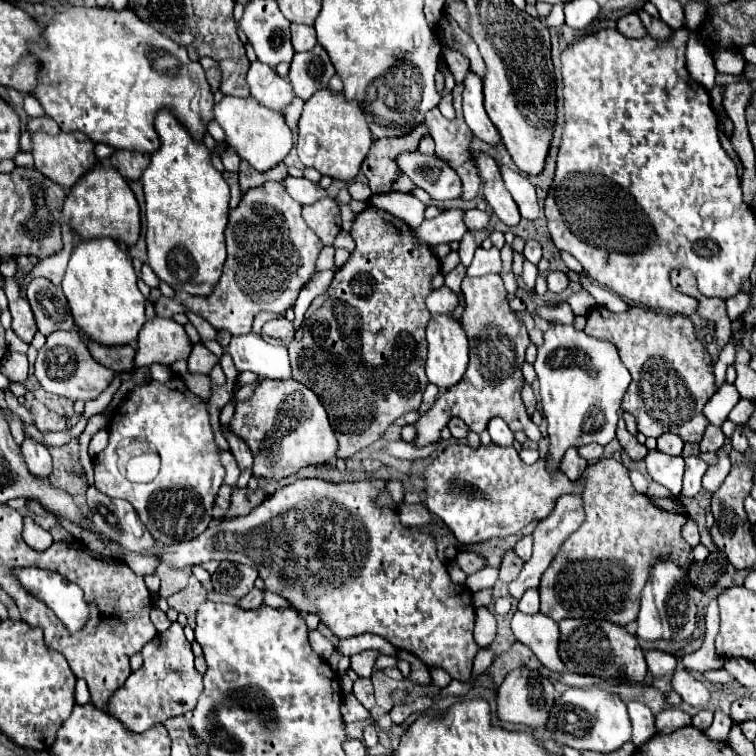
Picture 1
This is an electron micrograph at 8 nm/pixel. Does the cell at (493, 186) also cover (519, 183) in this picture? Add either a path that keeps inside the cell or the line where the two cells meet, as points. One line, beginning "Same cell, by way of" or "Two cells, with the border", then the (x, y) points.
Two cells, with the border (500, 166), (500, 171), (505, 186), (507, 187), (507, 190), (511, 193), (513, 200), (515, 200), (515, 202), (517, 203), (522, 219)

